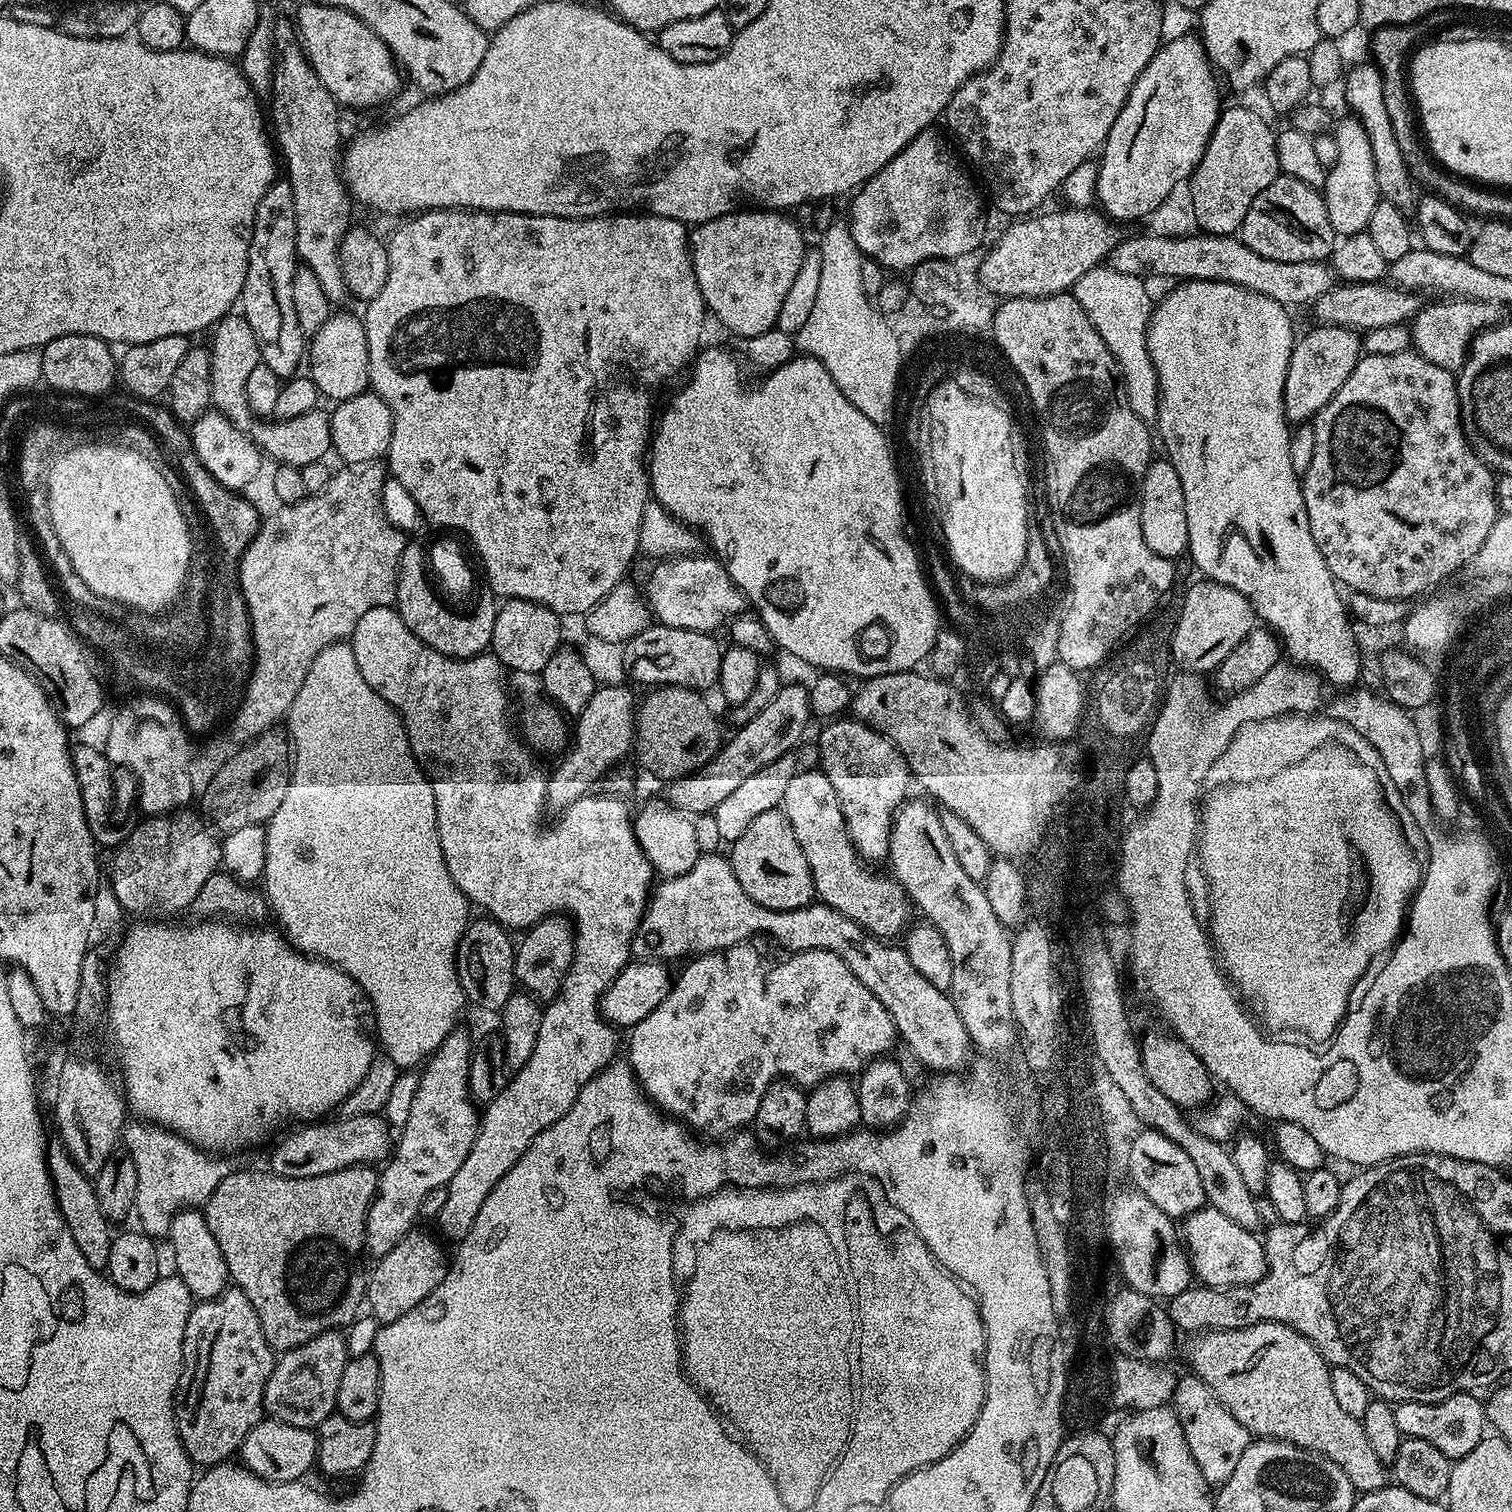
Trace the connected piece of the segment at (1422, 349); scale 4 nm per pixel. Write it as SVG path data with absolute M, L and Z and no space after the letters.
M1448 298L1445 299L1443 302L1436 302L1440 304L1430 304L1428 303L1424 306L1421 307L1420 311L1416 313L1415 316L1412 317L1410 321L1410 329L1411 329L1411 347L1415 349L1415 351L1419 352L1421 356L1424 356L1429 360L1430 362L1434 362L1438 366L1442 366L1445 368L1447 372L1456 374L1459 373L1460 367L1464 365L1464 359L1467 358L1468 356L1468 349L1471 345L1471 342L1475 336L1477 336L1480 332L1483 332L1485 328L1491 328L1493 324L1499 324L1501 319L1502 319L1502 308L1501 305L1498 304L1491 304L1488 301L1478 301L1478 300L1462 300L1459 298Z

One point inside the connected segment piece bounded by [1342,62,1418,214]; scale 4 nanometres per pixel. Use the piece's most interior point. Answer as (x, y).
(1363, 91)

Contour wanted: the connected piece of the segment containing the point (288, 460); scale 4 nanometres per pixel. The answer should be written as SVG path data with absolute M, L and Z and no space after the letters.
M229 314L224 316L214 325L214 333L216 337L210 343L210 351L212 354L212 381L210 382L210 390L212 391L212 408L220 412L230 422L234 422L234 426L238 426L238 430L245 432L252 443L260 449L265 457L268 456L272 460L276 460L277 465L289 464L295 468L304 469L308 464L318 464L325 459L324 455L330 452L332 448L332 422L327 411L313 410L306 414L298 414L289 420L273 419L269 422L264 418L257 418L252 415L250 406L246 402L246 378L250 378L250 370L252 365L260 363L260 351L258 350L258 342L254 338L252 328L244 320L243 315Z

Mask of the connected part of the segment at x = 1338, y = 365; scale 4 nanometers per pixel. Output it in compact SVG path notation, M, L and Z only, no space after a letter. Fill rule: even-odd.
M1320 324L1301 335L1290 354L1284 387L1284 418L1289 425L1299 426L1315 418L1342 390L1342 382L1350 378L1362 355L1362 340L1351 328L1337 324Z

